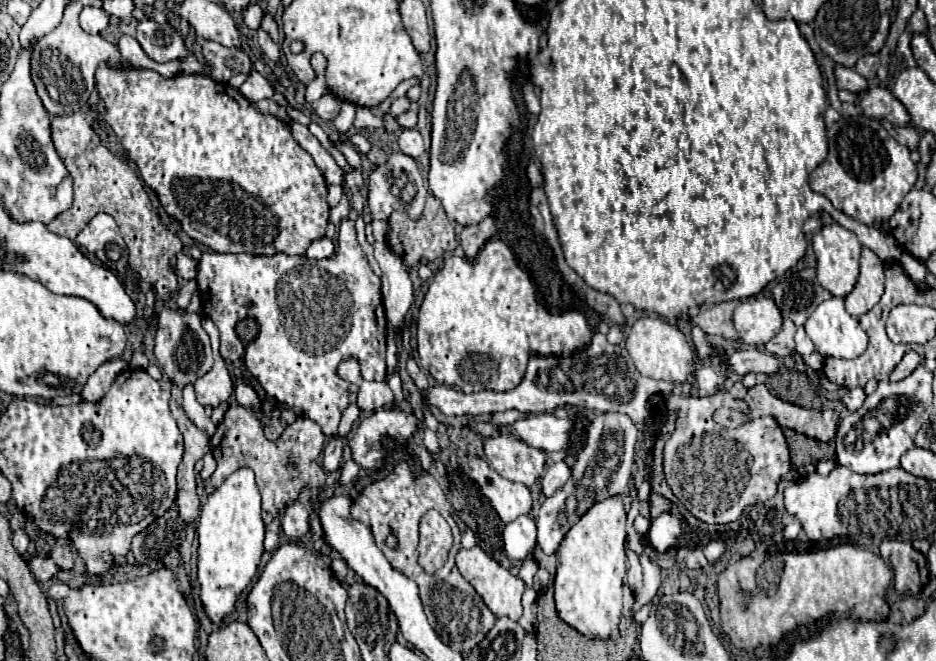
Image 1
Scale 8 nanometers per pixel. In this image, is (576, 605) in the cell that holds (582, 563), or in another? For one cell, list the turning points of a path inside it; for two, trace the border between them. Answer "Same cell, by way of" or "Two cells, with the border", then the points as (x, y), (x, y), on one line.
Same cell, by way of (584, 586)

